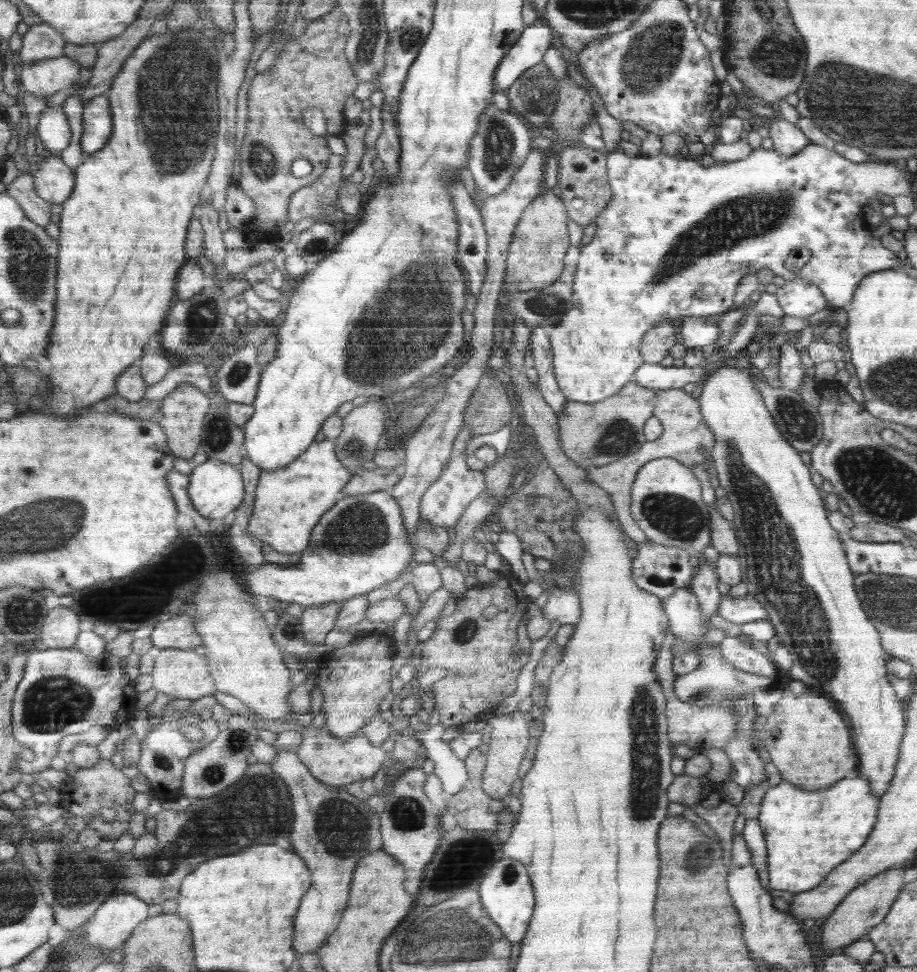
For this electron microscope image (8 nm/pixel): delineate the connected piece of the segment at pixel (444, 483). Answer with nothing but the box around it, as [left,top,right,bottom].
[419,427,486,528]

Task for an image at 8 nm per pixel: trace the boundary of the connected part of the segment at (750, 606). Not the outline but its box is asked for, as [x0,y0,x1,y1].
[717,595,767,624]

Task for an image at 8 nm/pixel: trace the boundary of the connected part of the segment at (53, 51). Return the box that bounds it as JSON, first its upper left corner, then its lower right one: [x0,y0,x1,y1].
[20,22,67,66]

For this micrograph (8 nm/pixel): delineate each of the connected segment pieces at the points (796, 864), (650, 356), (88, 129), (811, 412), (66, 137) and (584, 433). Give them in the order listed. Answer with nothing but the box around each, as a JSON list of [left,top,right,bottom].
[[757,778,879,893],[642,320,677,363],[81,94,114,154],[751,371,823,452],[38,108,73,154],[557,380,658,468]]

